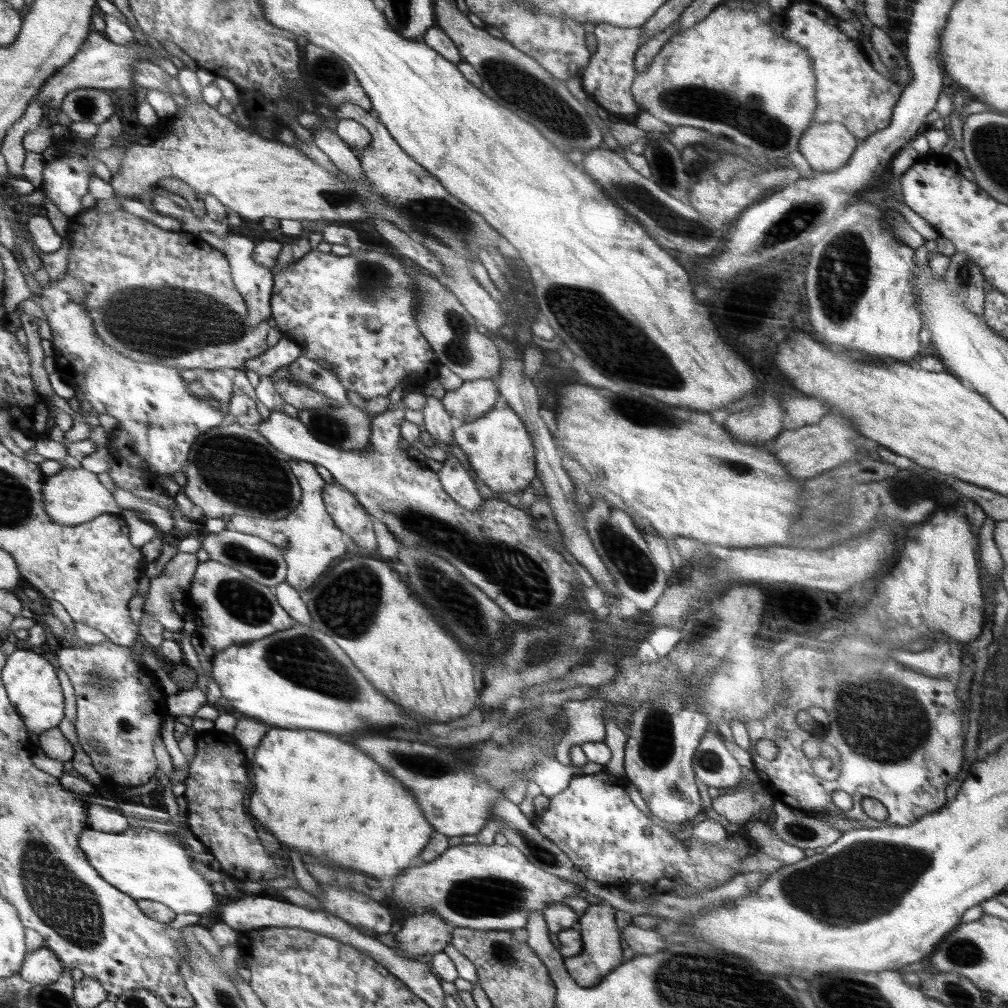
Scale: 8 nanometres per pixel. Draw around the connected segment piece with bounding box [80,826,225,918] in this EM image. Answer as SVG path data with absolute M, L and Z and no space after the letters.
M134 826L128 832L104 832L90 828L80 836L80 847L87 852L90 863L99 870L101 876L114 884L118 889L123 890L129 896L141 900L156 900L170 906L177 914L195 914L202 916L212 916L214 912L220 912L222 903L225 901L220 897L212 882L204 878L194 868L194 858L190 856L186 844L182 838L178 838L178 833L163 834L156 832L154 828L148 826Z

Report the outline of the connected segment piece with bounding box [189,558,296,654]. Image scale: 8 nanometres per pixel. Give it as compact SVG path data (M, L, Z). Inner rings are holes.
M211 558L200 563L189 592L189 602L194 609L200 610L198 633L213 647L215 654L234 644L266 639L296 624L294 617L279 604L274 587L260 584L238 569Z

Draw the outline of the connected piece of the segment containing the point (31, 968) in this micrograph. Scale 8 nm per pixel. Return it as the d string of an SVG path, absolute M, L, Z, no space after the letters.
M45 947L29 953L21 972L26 980L36 985L45 985L56 983L65 970L66 966L60 955Z

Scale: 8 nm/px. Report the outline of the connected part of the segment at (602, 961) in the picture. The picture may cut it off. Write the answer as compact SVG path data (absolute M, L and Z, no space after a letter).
M605 902L588 907L581 917L581 932L583 948L579 956L564 958L566 969L577 985L584 988L600 983L616 966L622 964L622 944L620 944L620 932L616 928L614 920L614 908Z

